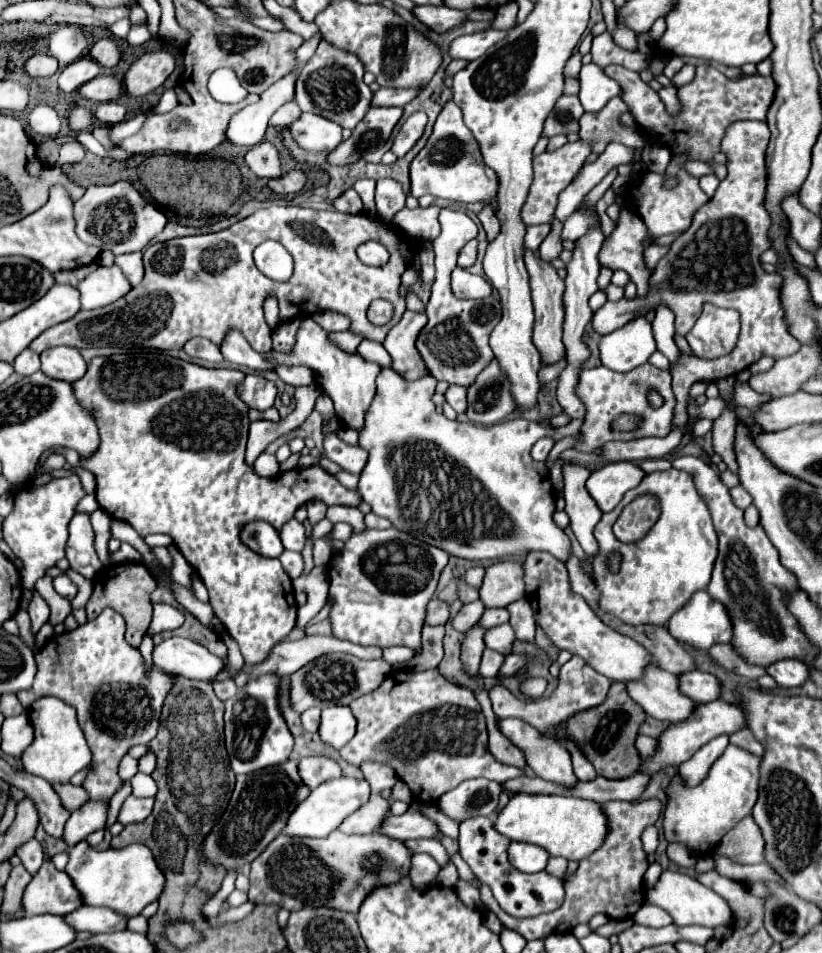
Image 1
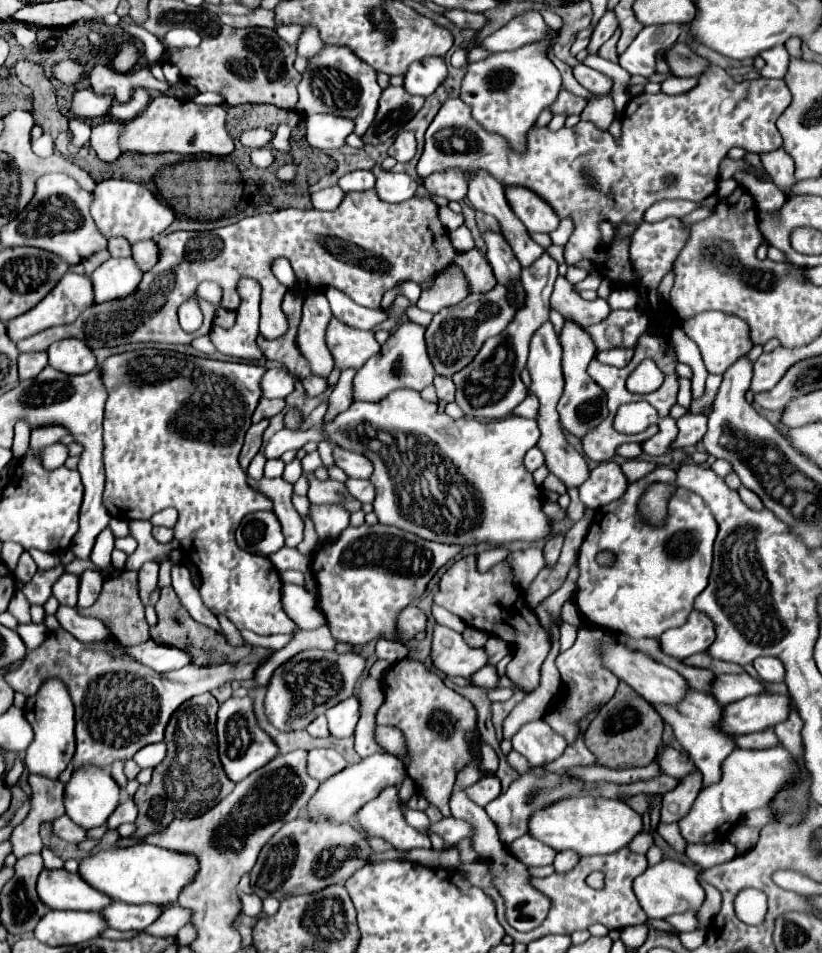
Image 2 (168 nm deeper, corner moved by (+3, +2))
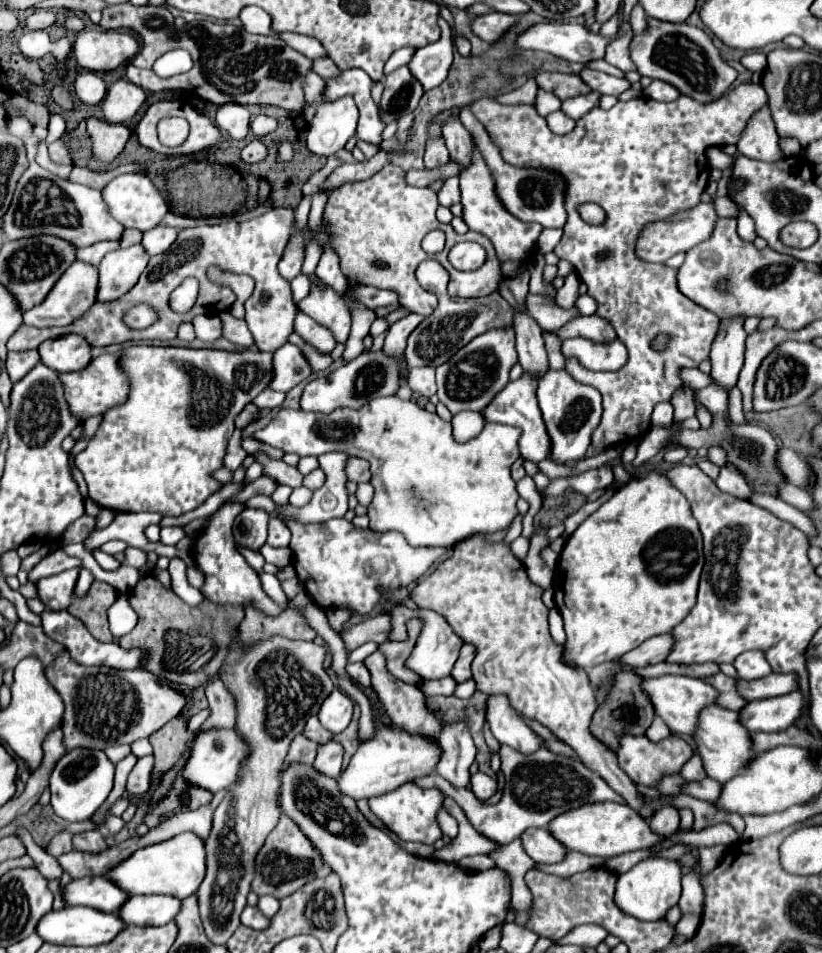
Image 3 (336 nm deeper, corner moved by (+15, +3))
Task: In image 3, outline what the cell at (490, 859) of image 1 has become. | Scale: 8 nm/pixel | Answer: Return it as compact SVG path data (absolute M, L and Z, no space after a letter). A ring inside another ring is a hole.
M463 721L445 723L439 733L439 745L443 747L443 757L437 765L437 773L455 787L467 787L469 765L475 761L475 745L469 727Z

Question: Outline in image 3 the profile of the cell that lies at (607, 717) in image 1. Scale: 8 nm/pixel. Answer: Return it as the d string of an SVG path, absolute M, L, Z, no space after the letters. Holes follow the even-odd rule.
M623 671L615 677L615 683L613 683L613 689L607 697L607 701L595 711L593 719L591 719L591 733L603 741L607 747L611 747L613 751L617 751L617 739L625 733L635 733L635 735L643 735L647 731L647 727L651 725L653 721L653 715L655 715L655 709L649 701L649 697L645 697L643 689L641 689L641 681L643 677L639 673L633 673L633 671Z

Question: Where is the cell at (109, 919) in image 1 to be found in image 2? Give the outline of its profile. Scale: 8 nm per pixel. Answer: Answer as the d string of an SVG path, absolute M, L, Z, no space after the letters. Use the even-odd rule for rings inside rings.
M111 902L109 906L105 906L105 910L101 910L101 916L105 918L107 926L115 930L143 930L151 922L155 922L159 914L161 914L159 906L153 904L133 906L125 902Z

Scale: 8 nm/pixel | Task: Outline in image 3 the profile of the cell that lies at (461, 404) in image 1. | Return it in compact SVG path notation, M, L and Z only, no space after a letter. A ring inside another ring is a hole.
M417 367L409 369L407 373L407 385L413 389L415 395L431 397L435 395L435 369L433 367Z

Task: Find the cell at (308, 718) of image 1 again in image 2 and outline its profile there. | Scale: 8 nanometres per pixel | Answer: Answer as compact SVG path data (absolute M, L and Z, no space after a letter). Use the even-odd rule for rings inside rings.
M321 716L321 718L315 718L309 726L307 726L307 732L311 734L311 736L315 736L315 738L325 738L325 736L329 736L329 730L327 730L327 720L325 720L325 716Z

